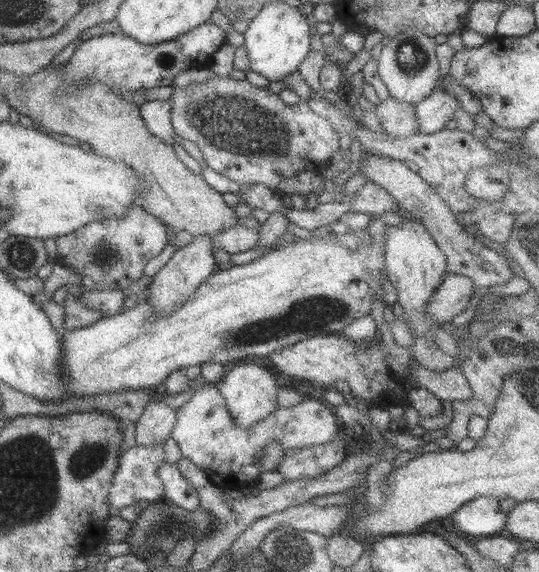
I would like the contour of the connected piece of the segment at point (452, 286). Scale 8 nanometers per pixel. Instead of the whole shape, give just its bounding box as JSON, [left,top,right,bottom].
[425,274,475,325]

